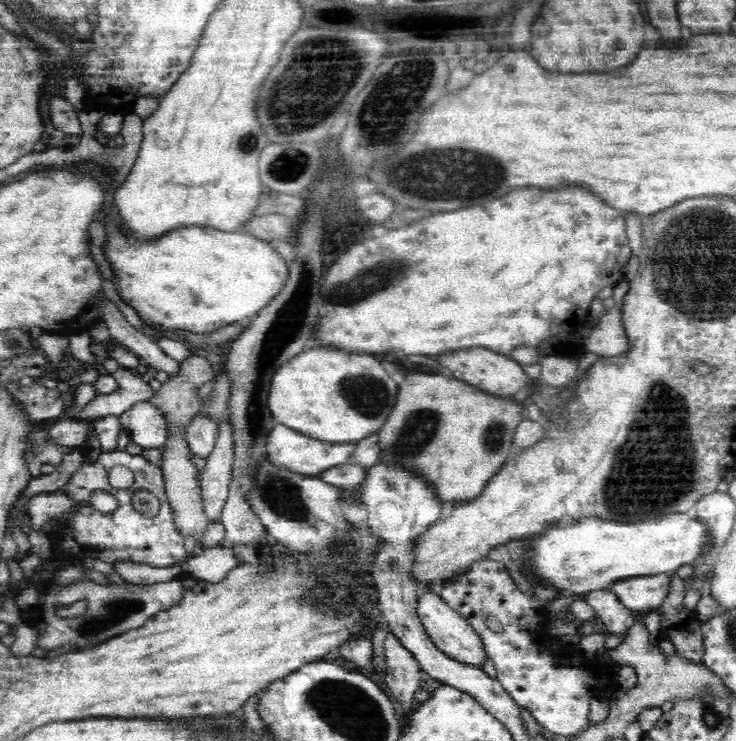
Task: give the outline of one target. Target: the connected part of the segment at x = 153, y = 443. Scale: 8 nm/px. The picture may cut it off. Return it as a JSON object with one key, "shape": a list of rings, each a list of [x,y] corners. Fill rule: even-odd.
{"shape":[[[150,401],[138,402],[119,416],[121,430],[128,431],[130,440],[144,450],[161,448],[168,439],[166,419]]]}

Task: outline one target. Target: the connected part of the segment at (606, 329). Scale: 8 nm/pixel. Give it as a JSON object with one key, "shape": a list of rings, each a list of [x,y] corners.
{"shape":[[[614,305],[605,308],[599,323],[590,327],[590,334],[582,337],[584,348],[582,352],[601,356],[622,356],[630,343],[626,340],[626,331],[622,326],[621,307]]]}

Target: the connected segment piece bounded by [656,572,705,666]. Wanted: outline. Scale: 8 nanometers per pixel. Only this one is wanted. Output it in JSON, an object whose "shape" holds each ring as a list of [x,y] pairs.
{"shape":[[[671,572],[668,594],[662,604],[656,609],[663,615],[660,630],[664,638],[668,638],[674,643],[678,658],[690,659],[690,662],[698,663],[698,666],[704,666],[705,648],[701,631],[702,622],[694,615],[694,611],[684,607],[685,588],[685,582],[682,581],[676,572]]]}

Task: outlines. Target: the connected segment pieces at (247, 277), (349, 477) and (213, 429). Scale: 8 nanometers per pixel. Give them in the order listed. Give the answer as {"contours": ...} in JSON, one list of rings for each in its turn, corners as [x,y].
{"contours":[[[[201,225],[174,228],[154,242],[138,242],[126,230],[108,230],[106,256],[114,268],[120,284],[120,299],[136,310],[142,323],[169,331],[184,329],[194,333],[207,333],[230,323],[249,321],[258,310],[280,294],[288,282],[288,262],[269,243],[252,236],[246,230],[224,232]]],[[[346,462],[338,467],[328,468],[321,472],[319,478],[331,486],[336,486],[340,497],[346,500],[358,500],[358,492],[362,489],[362,482],[366,480],[367,469]]],[[[197,413],[194,421],[185,429],[185,438],[194,455],[207,459],[214,451],[220,424],[204,413]]]]}

